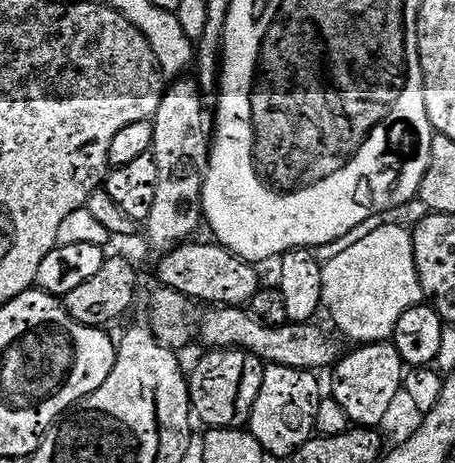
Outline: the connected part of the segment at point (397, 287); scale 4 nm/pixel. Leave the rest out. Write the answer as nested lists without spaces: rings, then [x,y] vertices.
[[[376,226],[370,234],[362,233],[358,242],[350,241],[346,250],[321,267],[324,313],[333,317],[353,344],[388,343],[399,316],[423,302],[412,233],[401,226]]]

